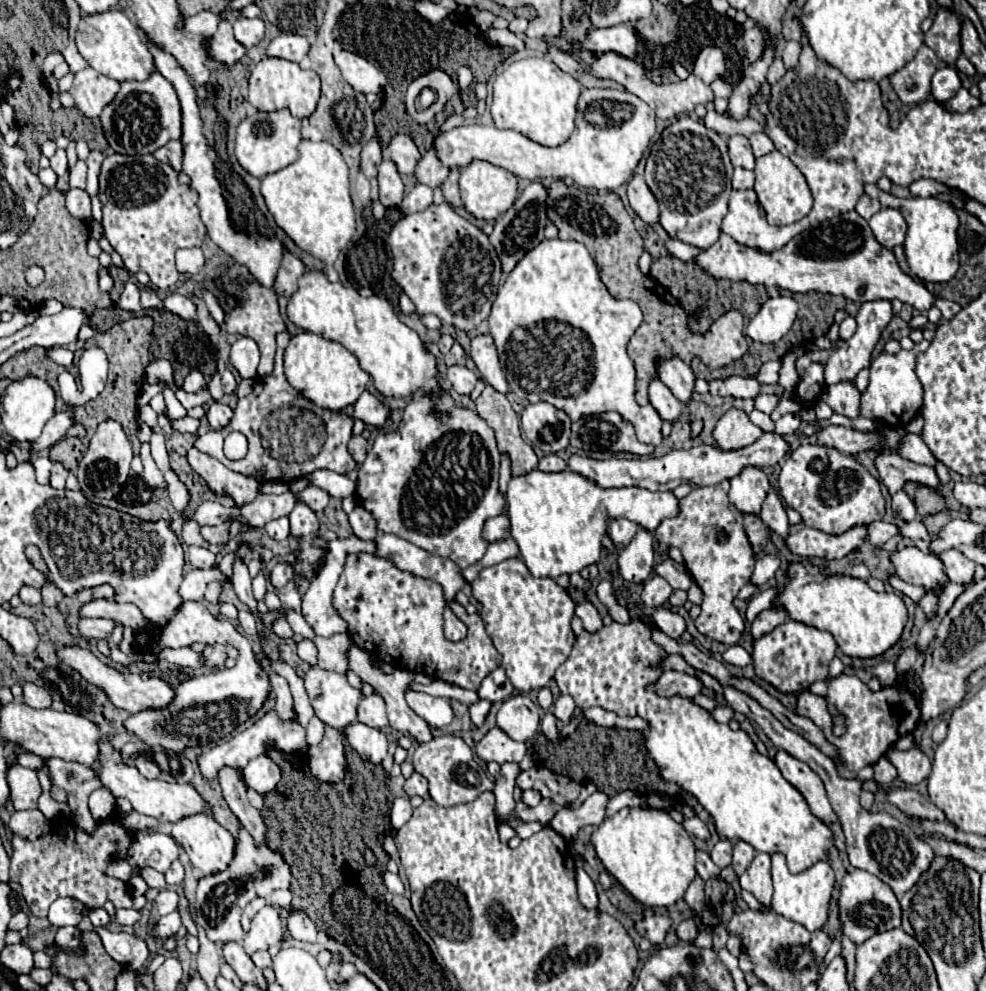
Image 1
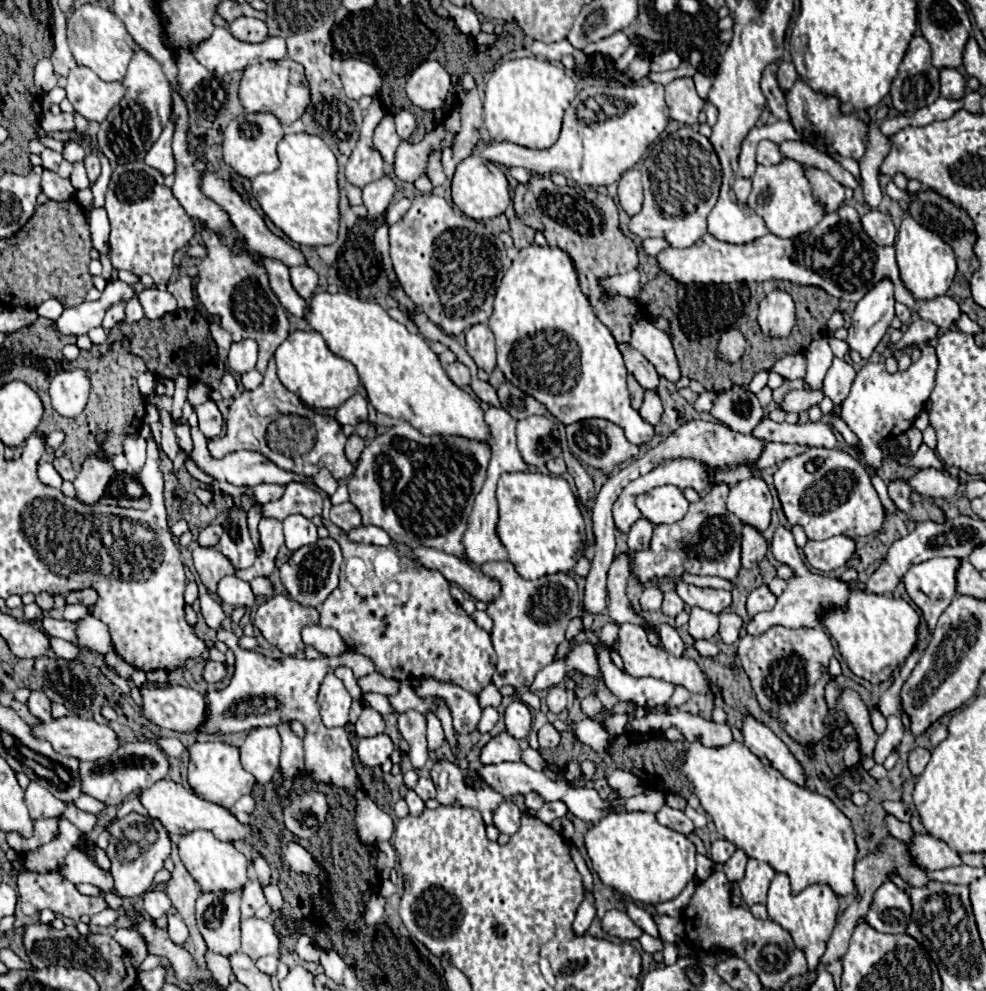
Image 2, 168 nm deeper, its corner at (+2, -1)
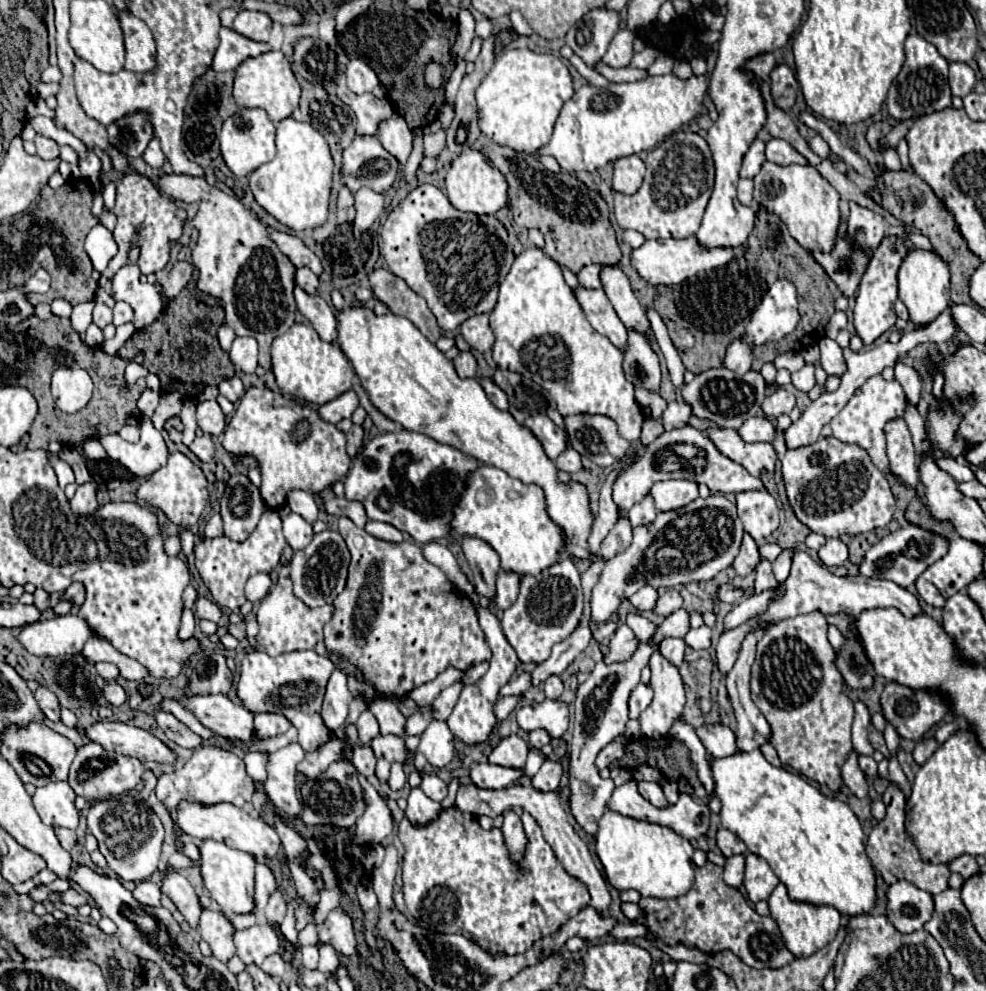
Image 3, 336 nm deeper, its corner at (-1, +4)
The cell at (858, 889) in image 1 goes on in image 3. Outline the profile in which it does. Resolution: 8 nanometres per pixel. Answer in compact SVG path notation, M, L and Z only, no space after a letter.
M895 881L887 889L887 919L899 933L913 933L931 917L931 895L909 881Z

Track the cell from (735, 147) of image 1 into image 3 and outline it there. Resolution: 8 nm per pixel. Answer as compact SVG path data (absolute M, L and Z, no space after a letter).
M755 139L743 157L741 177L755 177L763 161L765 161L765 143L761 139Z

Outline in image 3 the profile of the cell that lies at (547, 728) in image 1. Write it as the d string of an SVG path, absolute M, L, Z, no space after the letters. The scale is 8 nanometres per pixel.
M535 729L535 731L529 733L529 743L531 743L535 749L547 745L549 741L551 741L551 737L549 737L549 733L547 733L545 729Z

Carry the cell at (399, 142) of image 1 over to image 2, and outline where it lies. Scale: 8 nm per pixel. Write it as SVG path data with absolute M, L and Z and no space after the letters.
M386 114L380 120L380 124L374 128L372 142L374 142L374 148L382 154L384 162L390 166L394 162L396 146L400 144L400 138L398 138L398 134L394 130L394 116L392 114Z

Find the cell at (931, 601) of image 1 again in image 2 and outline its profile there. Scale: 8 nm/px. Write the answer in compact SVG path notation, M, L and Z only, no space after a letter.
M932 558L912 566L902 580L930 628L936 626L940 614L956 596L956 568L960 568L960 562L956 558Z

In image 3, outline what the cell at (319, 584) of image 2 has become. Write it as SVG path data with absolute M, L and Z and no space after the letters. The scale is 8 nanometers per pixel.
M331 529L317 533L313 541L305 549L295 551L291 559L291 581L295 597L299 597L307 607L321 607L331 603L345 589L347 565L349 565L349 551L343 537Z

